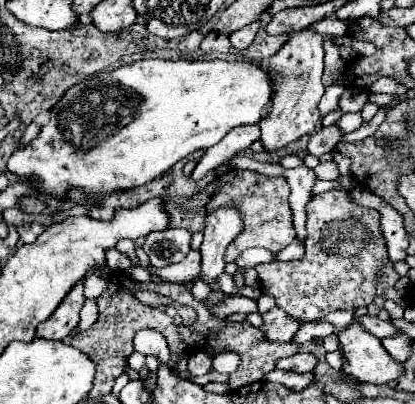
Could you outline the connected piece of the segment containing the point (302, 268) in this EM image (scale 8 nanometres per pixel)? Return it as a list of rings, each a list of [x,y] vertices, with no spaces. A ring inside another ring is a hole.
[[[333,189],[315,195],[307,203],[307,249],[303,259],[287,263],[263,263],[257,265],[255,271],[259,275],[261,293],[273,295],[277,307],[287,311],[295,319],[317,321],[335,309],[353,311],[355,307],[369,305],[375,299],[375,279],[387,259],[387,245],[383,233],[379,231],[379,213],[375,209],[353,203],[347,191]]]

